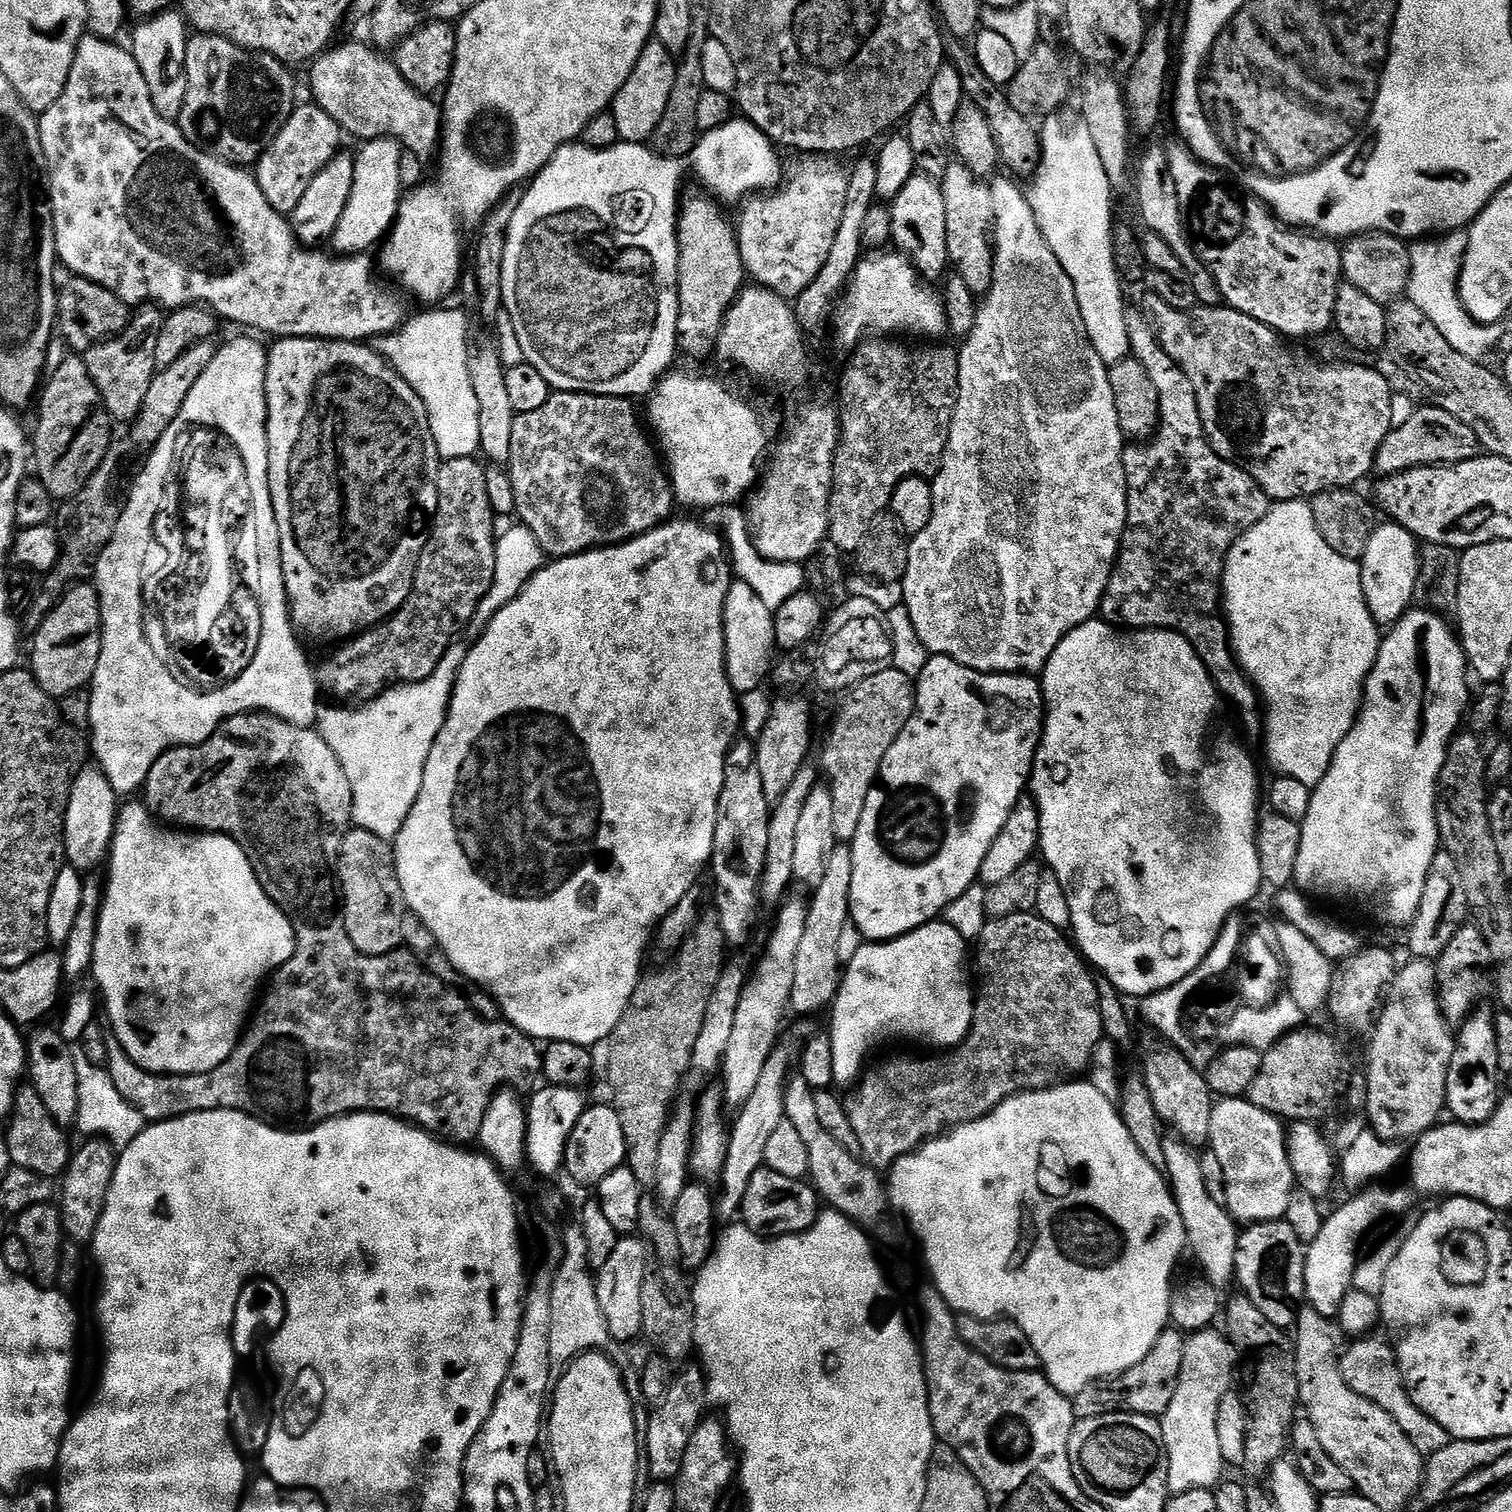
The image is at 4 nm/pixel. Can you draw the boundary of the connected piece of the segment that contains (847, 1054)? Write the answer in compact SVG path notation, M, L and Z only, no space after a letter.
M943 922L924 924L899 936L897 940L864 942L843 969L840 988L830 1005L832 1012L832 1050L834 1076L832 1083L838 1089L847 1089L861 1079L865 1071L864 1059L879 1044L891 1040L905 1040L908 1044L925 1044L928 1050L951 1050L963 1042L972 1028L974 992L970 987L970 972L964 969L966 942L958 932Z

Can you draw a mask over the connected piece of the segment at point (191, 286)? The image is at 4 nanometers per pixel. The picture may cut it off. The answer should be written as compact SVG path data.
M86 34L80 39L78 46L76 47L76 53L74 54L74 64L70 66L70 78L66 78L66 90L62 90L62 94L58 100L54 102L54 105L48 107L37 119L36 144L39 157L40 154L42 156L42 158L40 157L40 166L44 179L46 199L49 203L49 215L52 218L52 235L55 238L55 248L59 263L68 267L71 275L80 276L84 280L94 281L96 285L100 285L104 289L110 290L126 306L152 305L159 306L164 310L175 310L177 308L187 308L189 306L207 306L217 317L223 318L223 316L225 316L230 323L241 324L244 328L253 328L256 332L269 332L269 334L272 335L272 338L301 336L307 340L350 340L353 342L368 342L373 338L387 336L389 332L396 331L397 328L405 323L406 315L404 316L403 302L400 300L383 300L383 298L380 297L380 292L376 289L376 276L372 273L372 264L374 268L374 260L373 257L371 260L371 255L361 254L359 256L350 256L347 258L333 258L327 251L324 253L320 252L324 250L309 250L307 247L298 246L298 241L292 233L291 223L289 223L281 213L274 211L270 204L266 202L262 190L256 185L255 175L253 175L247 167L233 166L224 163L222 160L216 159L215 156L209 154L207 151L201 150L195 144L191 144L191 142L182 134L179 123L162 118L158 112L154 110L153 103L150 102L150 92L146 90L146 80L142 78L142 72L138 66L138 62L132 57L132 53L127 47L119 48L119 46L116 45L116 42L113 42L112 40L101 40L99 36L91 34Z

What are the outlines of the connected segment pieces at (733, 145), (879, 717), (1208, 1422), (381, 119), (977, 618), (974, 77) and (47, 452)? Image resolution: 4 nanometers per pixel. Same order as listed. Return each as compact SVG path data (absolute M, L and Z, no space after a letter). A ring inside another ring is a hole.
M733 118L727 124L703 133L697 139L694 149L696 176L706 187L712 188L708 190L717 201L740 202L753 194L780 187L786 171L784 172L773 151L775 149L772 141L762 130L755 128L746 118Z
M891 666L883 668L878 674L866 678L861 684L857 684L843 697L844 705L836 712L836 721L824 740L824 753L820 760L824 763L822 776L826 781L826 787L832 795L834 804L834 834L837 841L851 842L854 834L858 834L858 822L862 822L862 810L866 810L866 798L870 794L872 785L877 783L880 767L898 734L906 726L906 722L916 710L916 689L913 677L902 674L902 670Z
M1209 1326L1198 1332L1191 1333L1184 1341L1184 1349L1182 1350L1181 1366L1177 1374L1177 1378L1172 1389L1172 1396L1169 1398L1168 1405L1164 1410L1163 1416L1158 1420L1158 1439L1162 1445L1162 1455L1166 1461L1166 1467L1168 1470L1168 1491L1175 1494L1178 1492L1185 1492L1186 1490L1198 1490L1199 1488L1206 1488L1209 1490L1215 1489L1217 1485L1221 1483L1222 1477L1220 1475L1226 1471L1226 1465L1224 1463L1224 1455L1222 1450L1218 1446L1218 1432L1216 1430L1216 1414L1218 1412L1218 1406L1220 1405L1220 1399L1229 1395L1231 1386L1234 1384L1234 1372L1232 1376L1232 1356L1234 1356L1234 1349L1230 1341L1228 1341L1225 1333L1218 1330L1215 1332L1215 1327Z
M344 44L341 48L329 47L323 54L311 61L312 73L308 80L312 83L312 96L316 107L321 108L345 133L357 136L357 141L381 140L389 136L391 140L397 140L401 149L413 157L421 156L428 160L437 155L438 145L442 139L442 112L435 99L429 98L423 92L417 92L411 88L402 74L396 69L395 63L388 60L387 55L381 54L375 47L364 44Z
M1000 180L995 185L991 185L992 192L992 284L989 285L986 295L979 301L974 318L974 326L968 331L967 336L963 337L961 348L958 348L960 361L958 362L958 386L956 387L956 406L952 409L950 423L946 428L946 443L944 446L944 455L941 456L938 465L938 471L935 473L936 480L931 481L932 485L932 517L930 522L917 536L911 537L912 545L908 548L908 560L903 561L904 579L902 589L904 588L904 600L902 607L910 614L910 622L914 622L914 630L918 634L920 641L926 645L932 656L945 656L954 662L958 662L967 668L973 668L979 672L991 672L993 674L1040 674L1043 673L1046 662L1050 654L1078 626L1082 626L1087 620L1093 619L1099 613L1100 603L1104 597L1104 591L1108 585L1108 579L1112 577L1112 570L1116 566L1116 555L1120 553L1120 540L1124 536L1124 530L1128 527L1128 487L1126 487L1126 478L1124 477L1124 450L1126 447L1126 437L1118 426L1118 412L1114 410L1114 390L1110 390L1108 381L1109 365L1094 350L1094 346L1088 340L1088 335L1082 322L1082 314L1078 310L1078 298L1074 294L1074 286L1070 278L1062 270L1058 258L1050 250L1048 243L1044 241L1044 235L1037 226L1036 219L1032 214L1032 208L1028 204L1028 199L1023 191L1019 192L1008 180Z
M956 46L960 48L951 49L951 57L952 54L954 56L954 67L956 72L959 74L960 82L963 84L963 90L965 97L974 105L978 106L981 110L982 114L986 115L986 120L990 125L990 134L994 139L994 144L998 150L1000 164L1003 167L1007 167L1012 173L1029 179L1030 177L1035 175L1035 170L1040 162L1040 154L1041 154L1041 146L1040 146L1040 138L1039 131L1037 127L1026 117L1018 114L1014 108L1012 108L1007 93L996 83L991 82L985 75L982 74L982 68L978 66L975 55L973 53L968 53L962 49L962 46Z
M76 354L67 355L62 366L47 377L39 400L36 437L33 435L30 440L34 460L36 456L35 475L42 486L46 486L48 493L61 502L83 487L109 452L108 432L104 429L105 417L100 409L100 395L89 378L83 359Z

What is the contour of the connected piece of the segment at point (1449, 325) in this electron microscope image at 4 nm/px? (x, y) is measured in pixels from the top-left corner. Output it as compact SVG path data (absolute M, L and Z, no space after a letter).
M1457 230L1455 232L1445 232L1437 235L1435 238L1424 238L1419 242L1413 243L1410 248L1408 257L1408 291L1407 299L1414 302L1414 306L1418 306L1418 310L1422 310L1422 314L1426 314L1426 318L1430 318L1430 322L1435 329L1442 334L1448 345L1454 347L1460 354L1472 359L1485 359L1488 350L1499 340L1500 336L1496 333L1497 329L1493 325L1479 324L1469 316L1464 309L1464 304L1460 301L1460 292L1458 283L1460 280L1460 265L1464 262L1464 251L1468 245L1467 231Z

